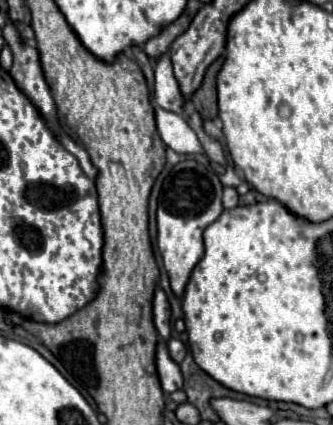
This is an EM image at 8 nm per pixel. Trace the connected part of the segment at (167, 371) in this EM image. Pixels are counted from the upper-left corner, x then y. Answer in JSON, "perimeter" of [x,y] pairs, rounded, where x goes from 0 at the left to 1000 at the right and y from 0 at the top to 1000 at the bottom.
{"perimeter":[[[477,800],[477,809],[471,809],[465,861],[471,861],[471,880],[477,880],[477,894],[483,894],[483,908],[495,922],[520,922],[520,918],[550,913],[544,866],[526,847],[514,847],[495,800]]]}

